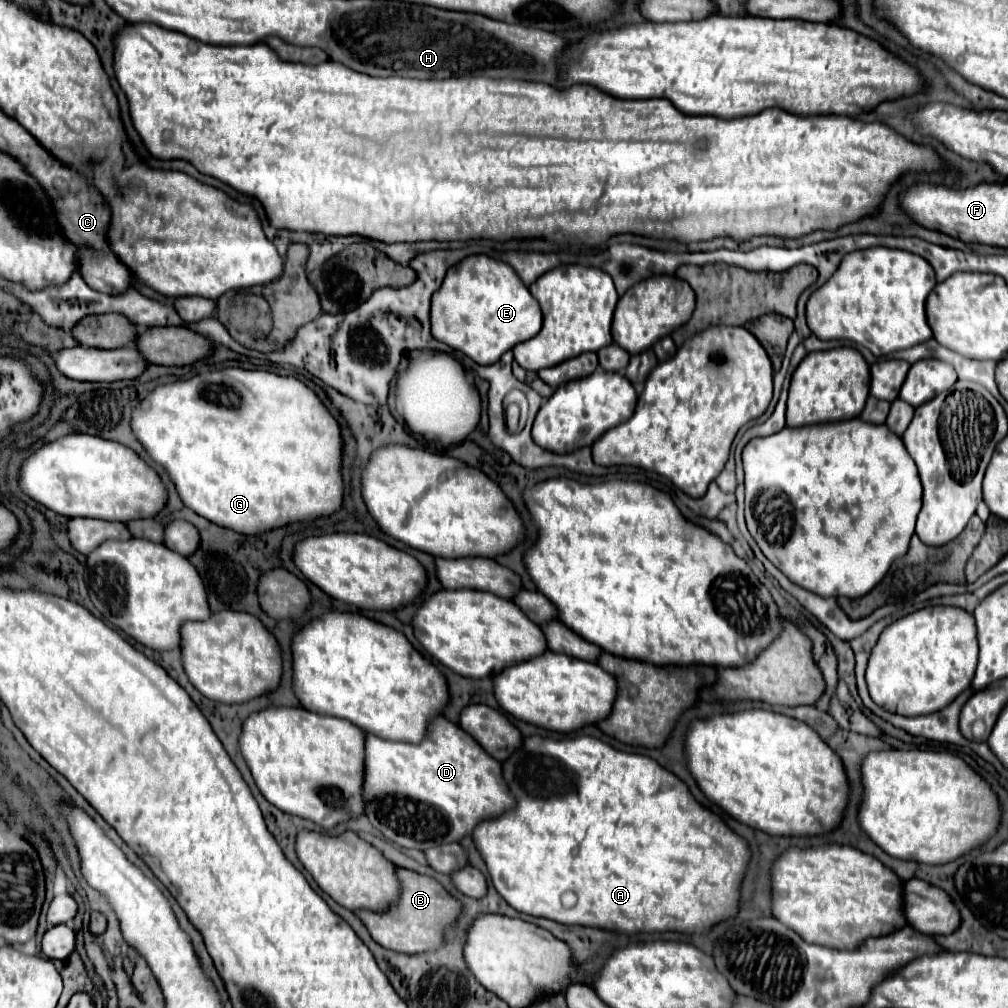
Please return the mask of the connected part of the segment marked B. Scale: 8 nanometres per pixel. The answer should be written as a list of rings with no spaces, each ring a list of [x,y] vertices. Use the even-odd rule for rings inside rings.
[[[396,867],[396,877],[400,881],[400,897],[384,911],[358,909],[354,911],[356,917],[360,917],[360,921],[366,925],[372,939],[386,949],[398,953],[422,953],[436,949],[442,941],[442,929],[458,917],[460,903],[450,897],[446,889],[432,877],[408,871],[404,867]]]

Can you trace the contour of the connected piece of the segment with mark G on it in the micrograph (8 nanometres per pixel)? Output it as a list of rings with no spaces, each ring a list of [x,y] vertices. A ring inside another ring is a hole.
[[[228,367],[200,373],[186,381],[158,385],[138,401],[130,419],[134,437],[166,469],[188,509],[216,525],[248,535],[260,533],[260,529],[330,515],[342,503],[342,439],[336,419],[304,383],[286,377],[272,385],[272,375],[268,371]],[[278,393],[284,393],[282,401]]]

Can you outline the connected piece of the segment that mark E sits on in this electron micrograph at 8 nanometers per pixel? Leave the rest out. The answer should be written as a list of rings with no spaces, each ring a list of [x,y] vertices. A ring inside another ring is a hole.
[[[470,255],[448,269],[442,287],[432,295],[430,319],[432,337],[462,351],[478,365],[488,365],[540,331],[542,309],[508,263],[488,255]]]

